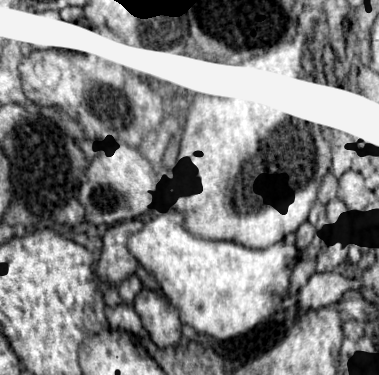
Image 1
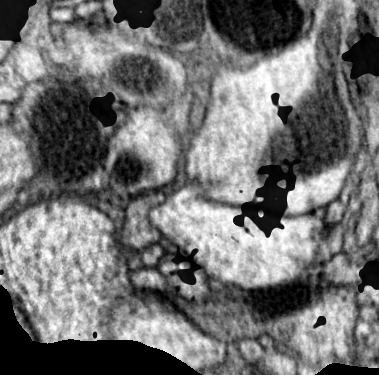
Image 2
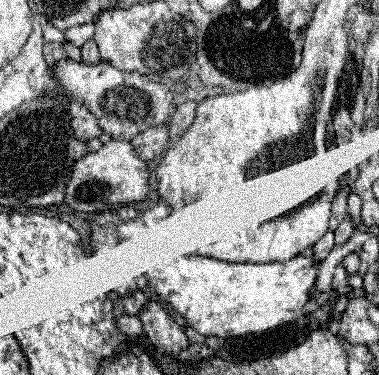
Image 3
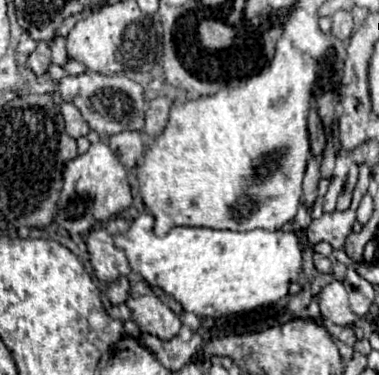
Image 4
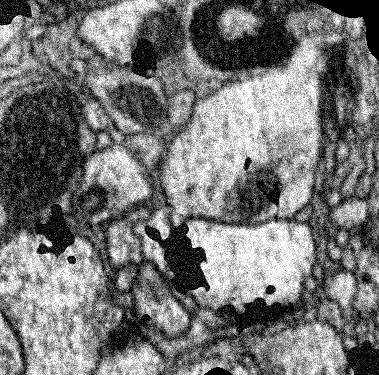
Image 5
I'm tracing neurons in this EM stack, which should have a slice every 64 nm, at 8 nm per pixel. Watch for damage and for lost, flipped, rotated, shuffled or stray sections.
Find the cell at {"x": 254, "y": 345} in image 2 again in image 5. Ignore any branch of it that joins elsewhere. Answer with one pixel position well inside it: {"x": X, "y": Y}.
{"x": 240, "y": 374}

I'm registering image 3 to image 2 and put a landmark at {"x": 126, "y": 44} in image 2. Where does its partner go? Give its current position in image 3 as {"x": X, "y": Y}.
{"x": 112, "y": 70}

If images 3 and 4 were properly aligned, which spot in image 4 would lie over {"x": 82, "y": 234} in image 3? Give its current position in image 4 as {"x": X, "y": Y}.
{"x": 80, "y": 255}

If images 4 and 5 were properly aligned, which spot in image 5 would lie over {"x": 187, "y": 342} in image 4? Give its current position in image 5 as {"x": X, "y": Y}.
{"x": 198, "y": 336}

